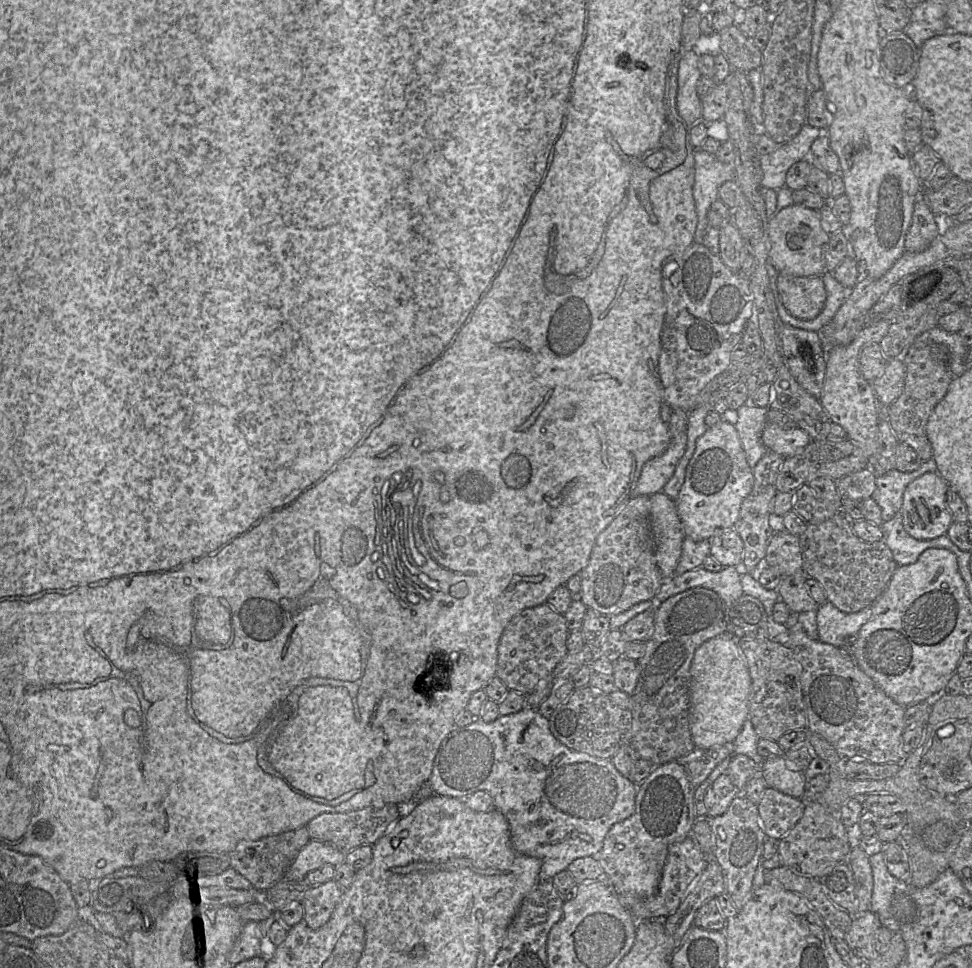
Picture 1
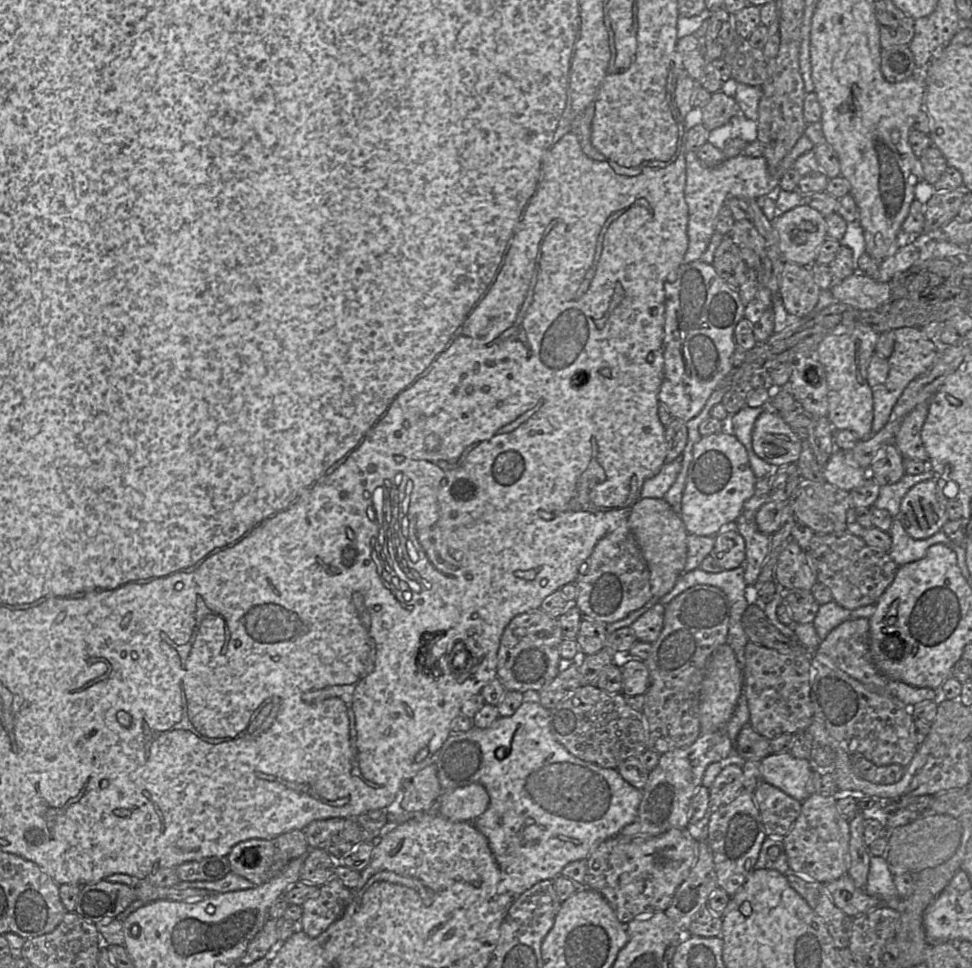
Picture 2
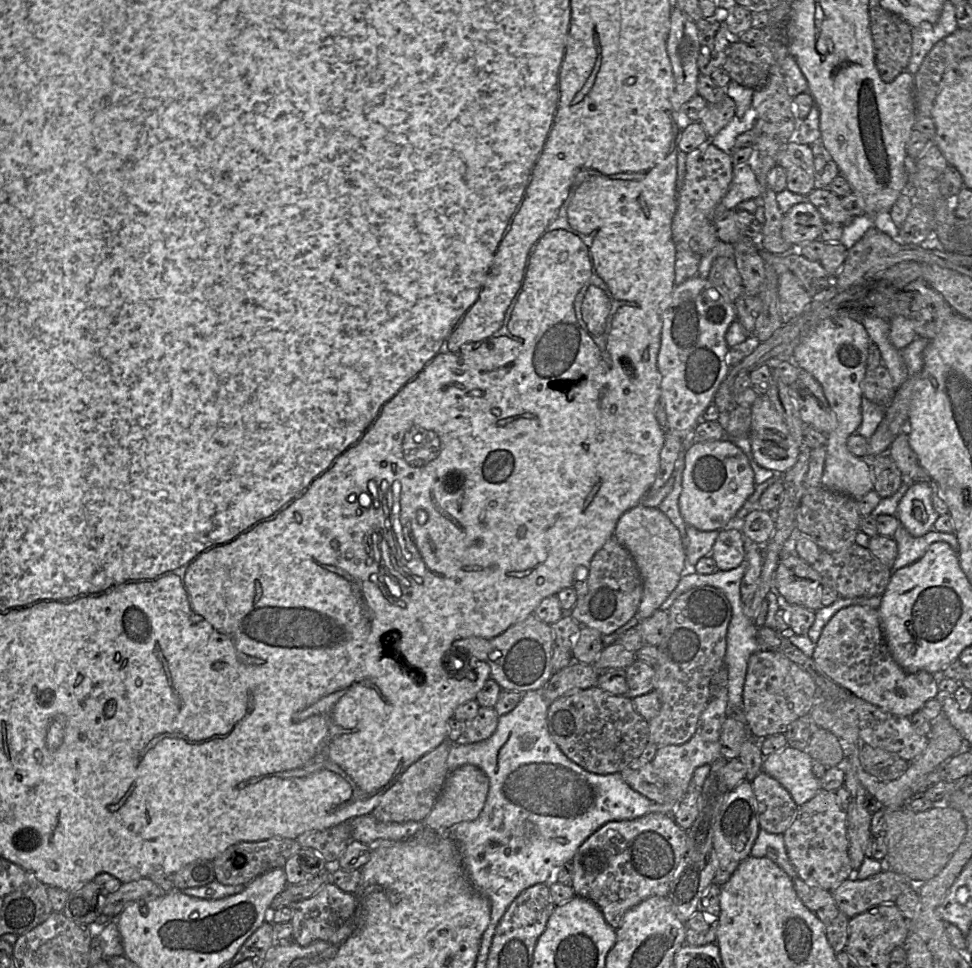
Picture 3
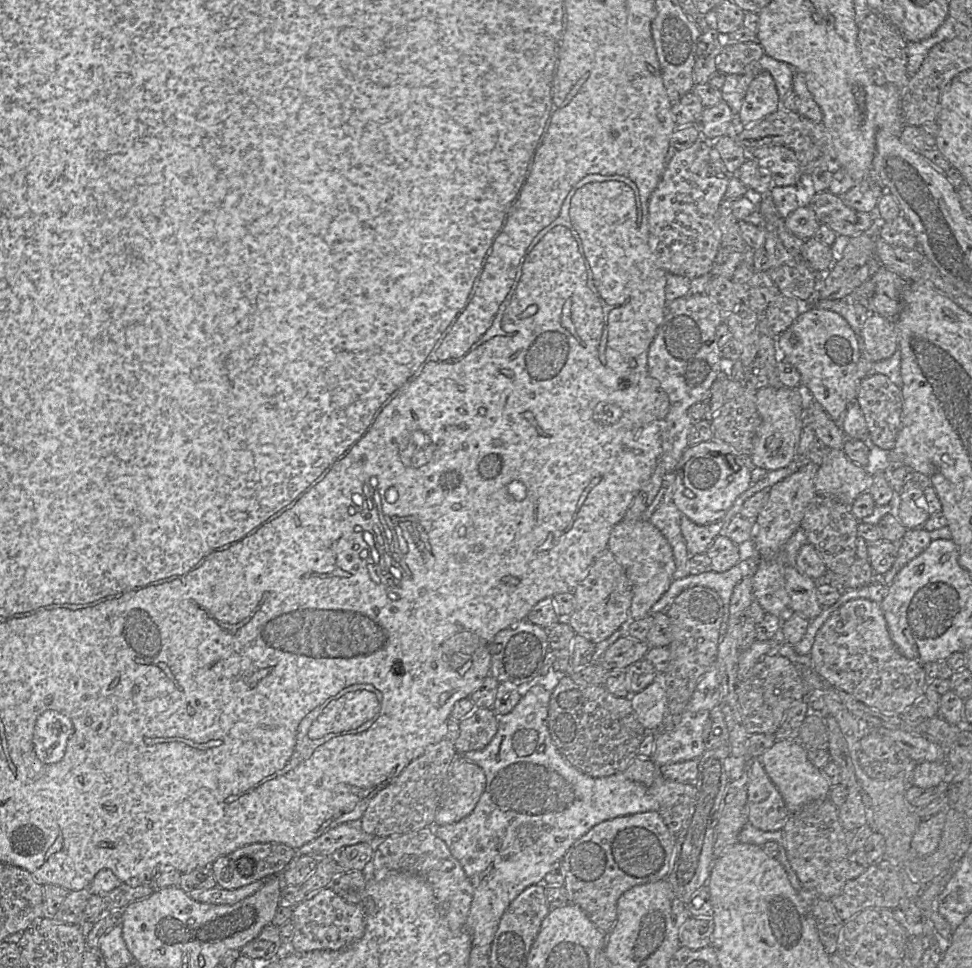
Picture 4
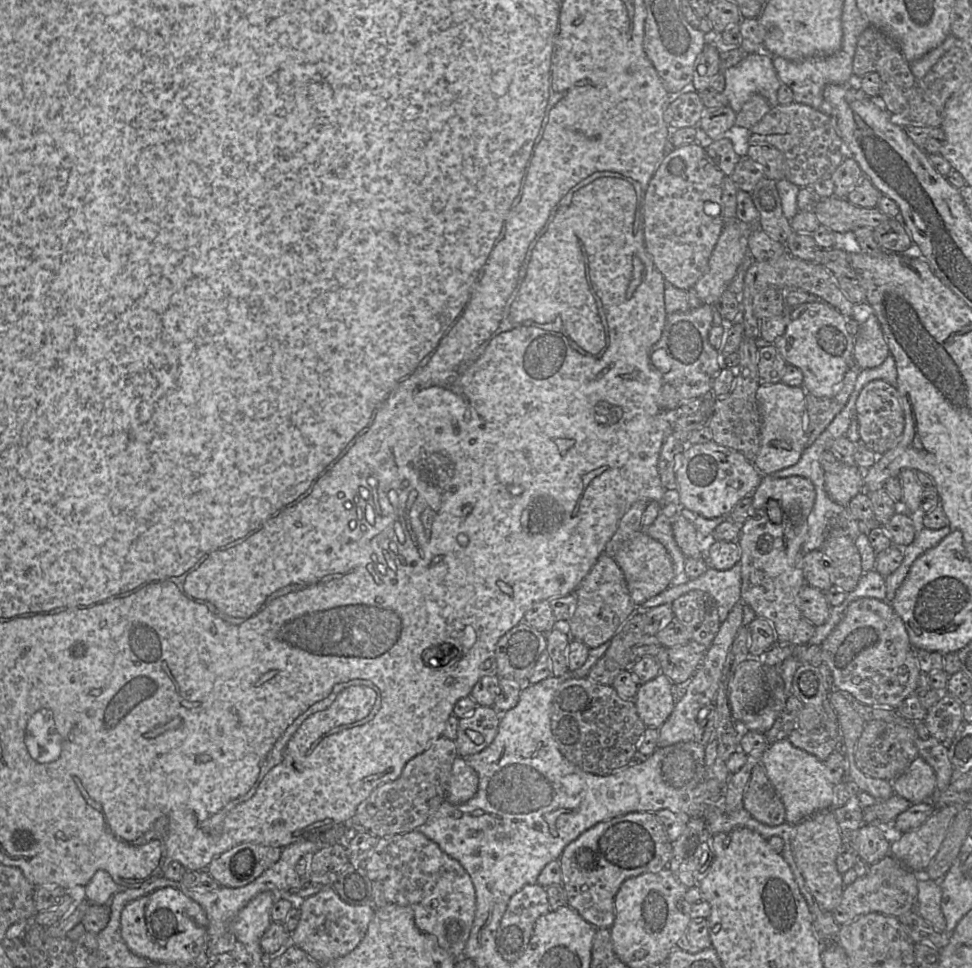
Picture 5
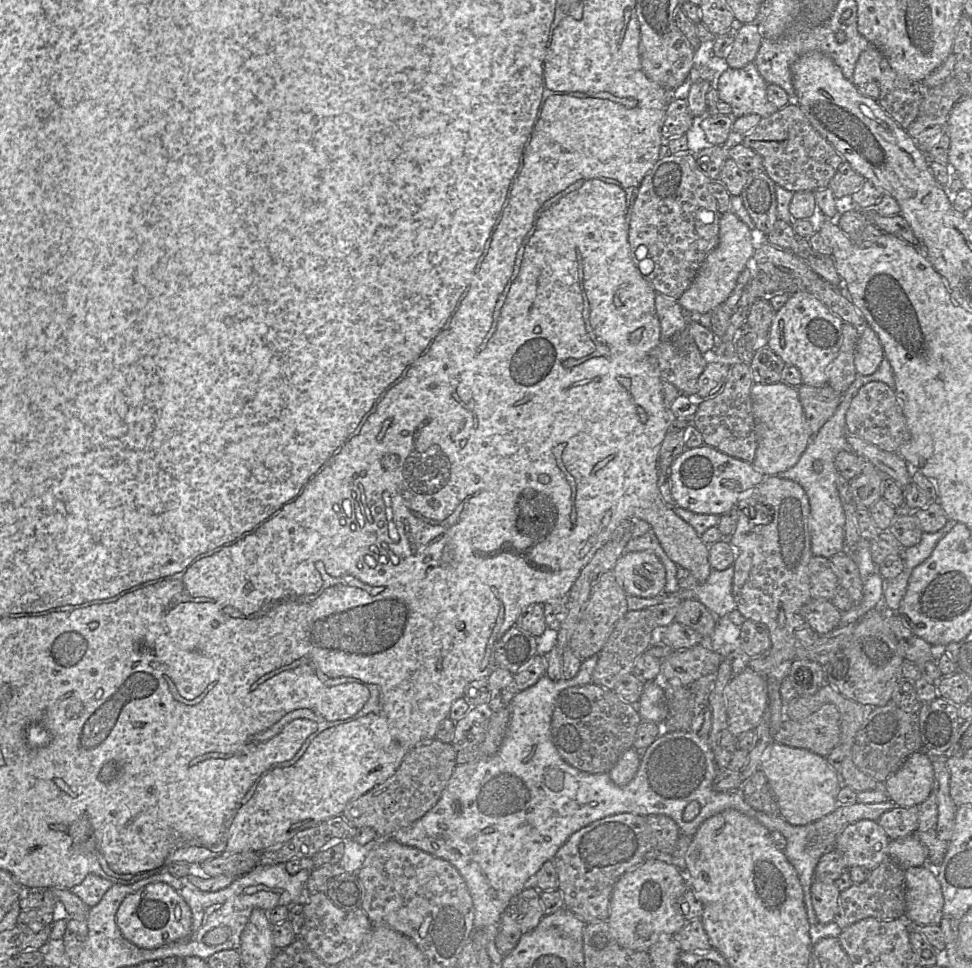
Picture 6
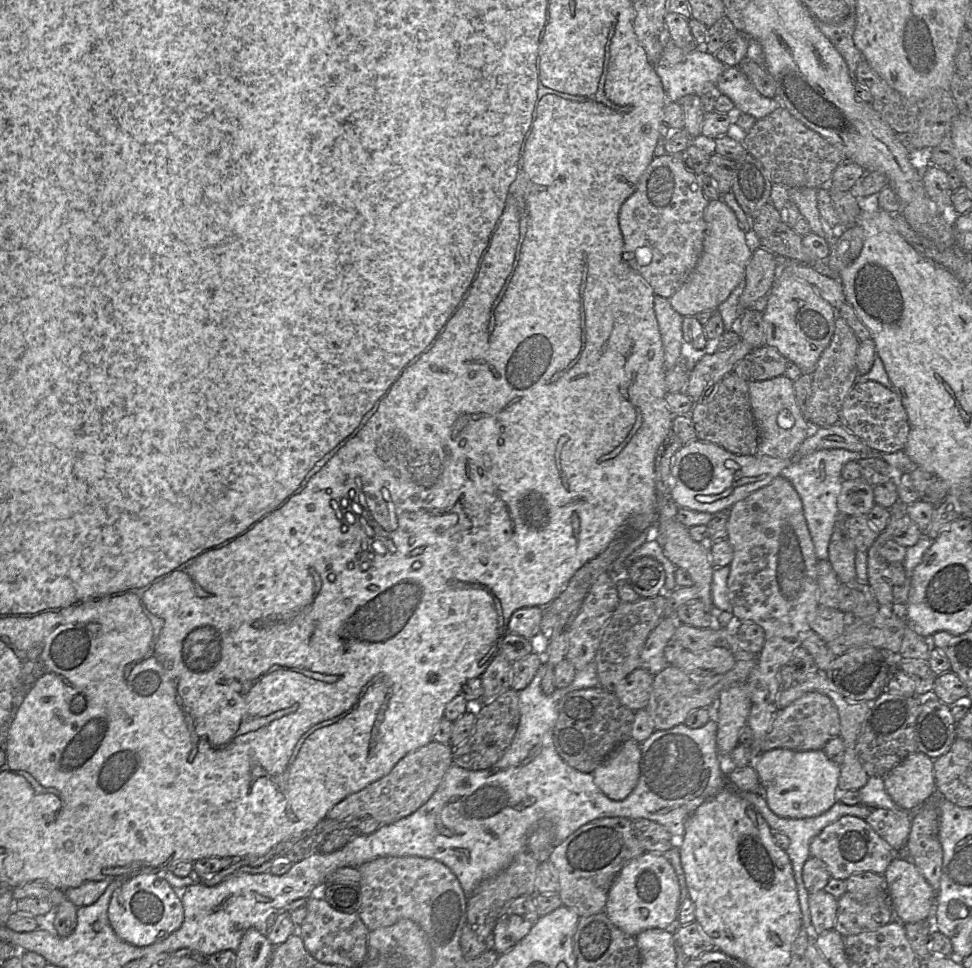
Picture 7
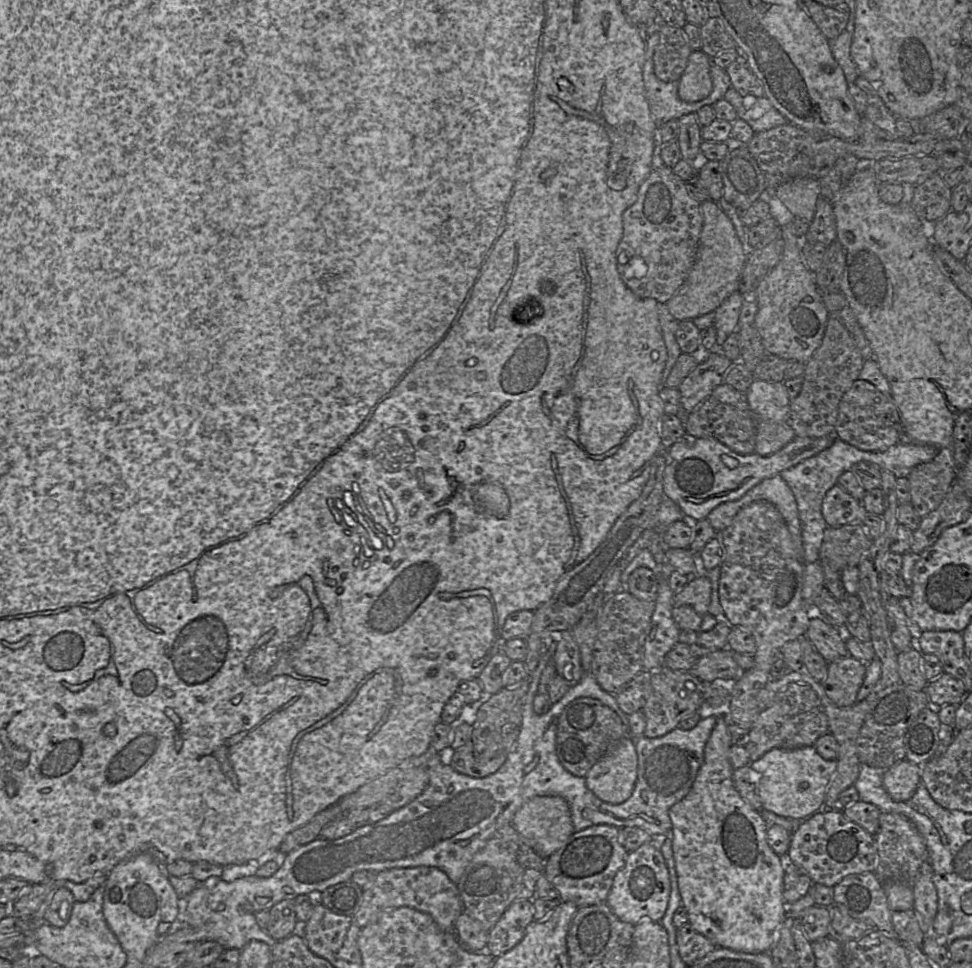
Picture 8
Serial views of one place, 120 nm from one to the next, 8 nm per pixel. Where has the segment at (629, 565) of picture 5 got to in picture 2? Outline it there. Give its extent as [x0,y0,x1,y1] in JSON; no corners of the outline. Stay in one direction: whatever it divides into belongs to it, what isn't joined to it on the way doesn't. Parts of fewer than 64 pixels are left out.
[627,498,687,600]

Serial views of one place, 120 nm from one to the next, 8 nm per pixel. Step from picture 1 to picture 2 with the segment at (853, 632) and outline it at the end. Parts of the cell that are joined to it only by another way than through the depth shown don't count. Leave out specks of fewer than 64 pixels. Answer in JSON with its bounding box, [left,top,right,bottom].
[813,601,876,640]

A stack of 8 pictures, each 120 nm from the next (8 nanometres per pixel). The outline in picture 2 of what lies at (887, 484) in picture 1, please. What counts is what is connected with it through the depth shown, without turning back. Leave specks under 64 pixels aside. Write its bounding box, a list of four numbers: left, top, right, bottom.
[872,469,937,518]

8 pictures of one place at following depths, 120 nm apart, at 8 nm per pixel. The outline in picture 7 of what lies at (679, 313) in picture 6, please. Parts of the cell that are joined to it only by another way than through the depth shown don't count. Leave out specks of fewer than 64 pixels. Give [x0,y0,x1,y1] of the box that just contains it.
[654,295,684,372]

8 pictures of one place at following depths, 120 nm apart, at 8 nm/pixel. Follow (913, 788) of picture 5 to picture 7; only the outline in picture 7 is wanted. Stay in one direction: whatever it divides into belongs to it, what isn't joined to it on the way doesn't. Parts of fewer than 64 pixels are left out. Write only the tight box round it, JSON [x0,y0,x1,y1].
[883,752,935,812]

